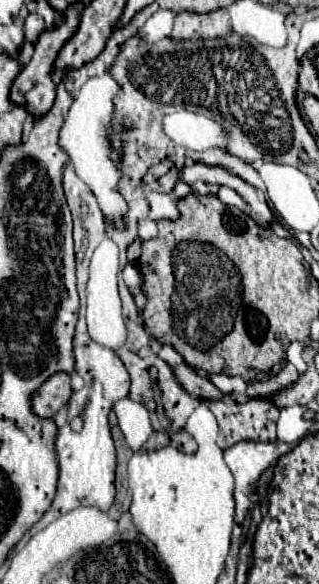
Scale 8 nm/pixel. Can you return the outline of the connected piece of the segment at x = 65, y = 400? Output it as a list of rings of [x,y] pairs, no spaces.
[[[63,371],[53,373],[31,395],[31,411],[41,419],[53,419],[63,407],[69,405],[71,395],[73,395],[71,375]]]

